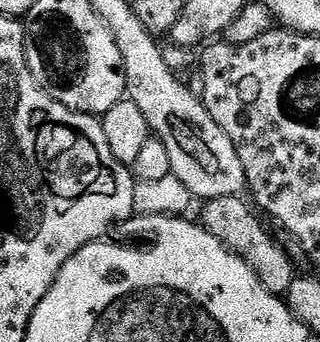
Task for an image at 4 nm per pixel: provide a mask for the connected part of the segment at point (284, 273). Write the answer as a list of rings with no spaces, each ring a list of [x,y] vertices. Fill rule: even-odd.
[[[231,196],[203,201],[201,208],[204,209],[198,217],[199,223],[210,234],[214,234],[214,238],[218,238],[218,242],[222,242],[225,248],[244,259],[256,275],[256,280],[262,282],[262,286],[266,286],[272,296],[282,298],[290,290],[290,282],[294,282],[298,275],[297,269],[288,265],[288,260],[280,253],[279,246],[264,233],[265,221],[254,211],[253,205],[245,200],[240,196]]]

